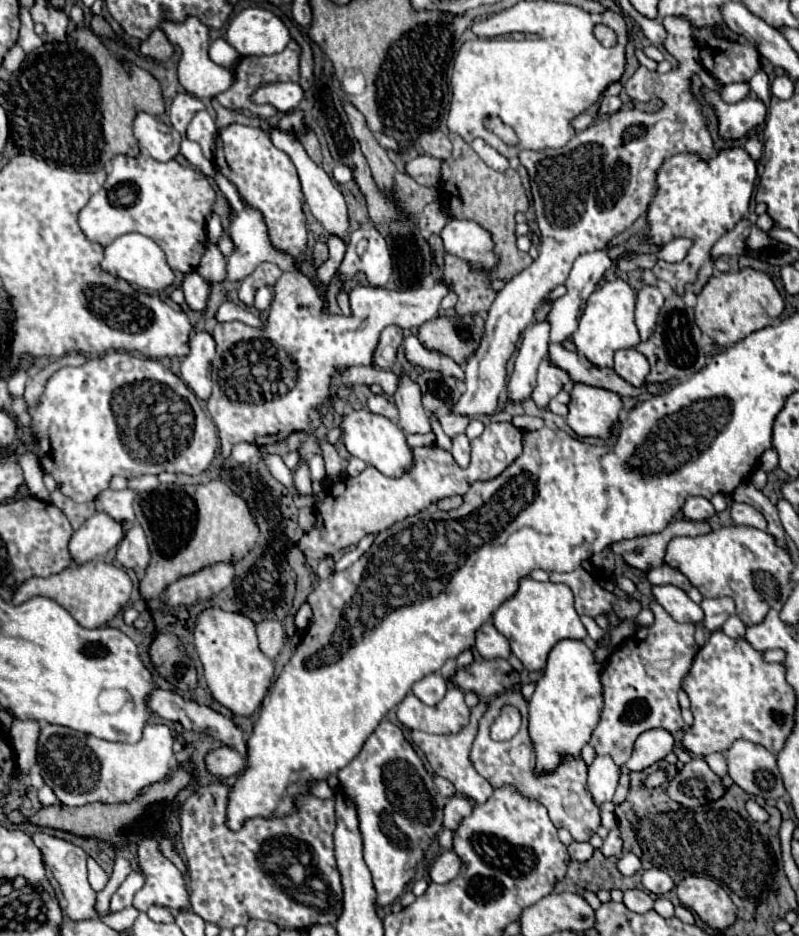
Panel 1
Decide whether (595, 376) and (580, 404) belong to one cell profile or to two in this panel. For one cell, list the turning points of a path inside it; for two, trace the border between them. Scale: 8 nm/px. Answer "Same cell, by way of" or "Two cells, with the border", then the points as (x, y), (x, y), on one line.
Two cells, with the border (575, 384), (590, 385), (594, 388), (606, 389), (607, 391), (617, 393), (617, 395), (621, 396)

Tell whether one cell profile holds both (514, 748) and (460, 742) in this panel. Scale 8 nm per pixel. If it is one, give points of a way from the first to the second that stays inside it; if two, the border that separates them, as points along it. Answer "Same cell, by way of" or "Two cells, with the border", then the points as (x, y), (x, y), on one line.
Two cells, with the border (488, 701), (488, 709), (480, 720), (478, 733), (472, 744), (470, 758), (477, 773), (484, 777), (494, 789)

